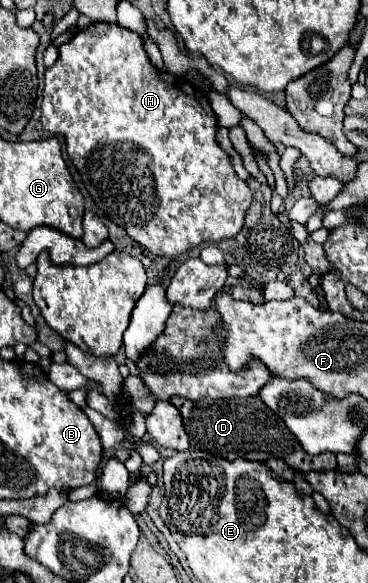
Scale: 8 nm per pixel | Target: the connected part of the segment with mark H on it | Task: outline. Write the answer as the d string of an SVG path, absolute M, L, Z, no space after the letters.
M90 24L88 28L76 32L66 44L60 46L60 56L56 60L56 64L52 68L46 70L44 74L44 100L42 100L42 126L48 128L54 134L62 134L66 138L66 152L70 156L70 162L76 166L76 170L82 176L82 182L86 186L86 190L90 192L92 200L96 202L96 206L114 222L114 224L122 224L122 228L128 232L128 236L132 240L136 240L142 248L150 250L154 256L164 256L164 258L176 258L192 248L196 248L202 242L218 242L218 240L226 240L236 236L242 230L244 224L244 214L252 202L252 194L250 188L246 186L244 180L240 180L232 166L230 166L230 158L228 154L218 146L216 142L216 116L210 108L210 102L206 98L206 94L198 88L192 86L192 82L188 82L186 78L178 78L166 72L156 70L144 48L142 48L142 38L132 32L132 30L124 30L118 24Z

